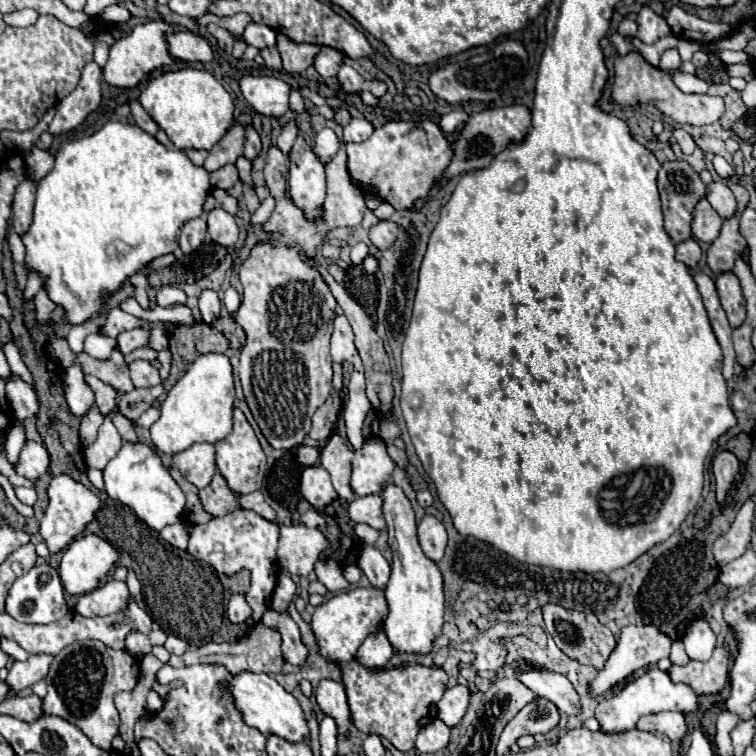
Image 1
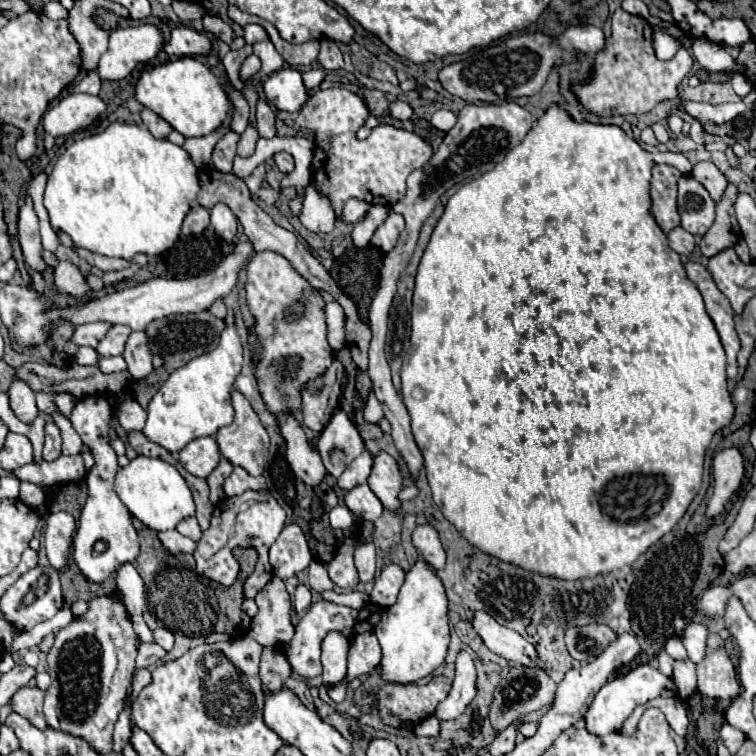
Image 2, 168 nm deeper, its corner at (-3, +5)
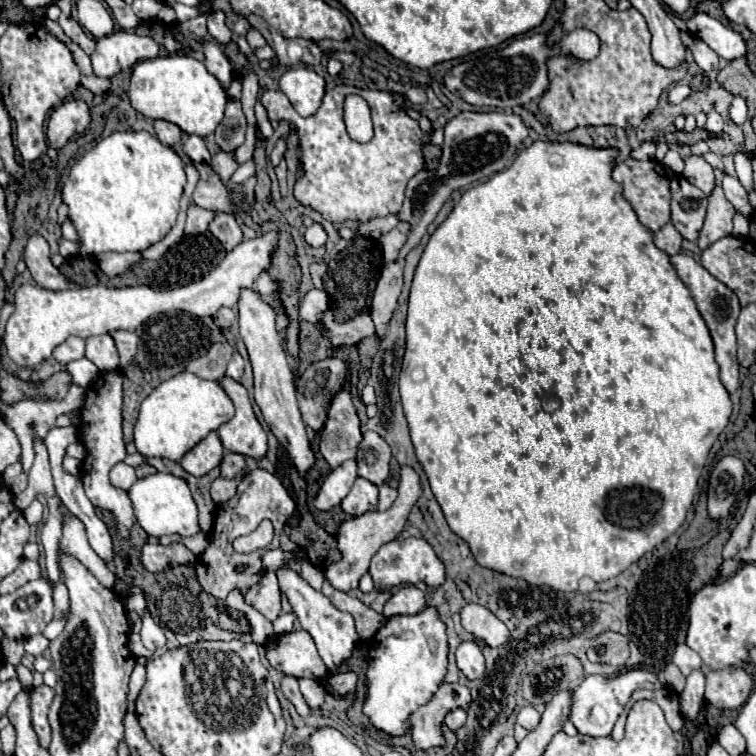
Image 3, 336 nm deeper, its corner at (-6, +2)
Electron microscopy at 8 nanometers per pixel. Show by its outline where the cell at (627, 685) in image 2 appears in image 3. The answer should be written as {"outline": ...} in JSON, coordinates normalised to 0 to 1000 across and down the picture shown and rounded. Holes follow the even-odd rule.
{"outline":[[[837,885],[829,890],[819,890],[816,896],[795,896],[795,893],[776,893],[771,896],[769,906],[758,914],[758,935],[755,935],[755,956],[766,964],[771,972],[782,975],[803,975],[808,972],[811,959],[816,956],[819,946],[827,940],[827,933],[832,930],[835,919],[845,911],[874,911],[874,901],[866,890],[853,885]]]}

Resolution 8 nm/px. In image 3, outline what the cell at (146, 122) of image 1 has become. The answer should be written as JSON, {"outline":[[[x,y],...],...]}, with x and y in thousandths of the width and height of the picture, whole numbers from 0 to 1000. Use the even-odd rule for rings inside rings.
{"outline":[[[208,157],[208,160],[202,163],[202,168],[205,168],[205,179],[208,179],[208,184],[210,184],[216,192],[229,194],[229,192],[237,192],[239,184],[242,184],[242,173],[239,173],[234,165],[224,163],[224,160],[213,160],[213,157]]]}

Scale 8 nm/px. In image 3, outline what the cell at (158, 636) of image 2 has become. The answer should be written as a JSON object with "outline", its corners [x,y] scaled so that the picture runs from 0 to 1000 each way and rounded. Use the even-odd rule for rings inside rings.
{"outline":[[[194,811],[192,819],[189,819],[189,829],[187,829],[187,848],[194,858],[200,861],[210,861],[210,858],[218,858],[221,853],[221,843],[216,837],[216,832],[200,819],[200,813]]]}

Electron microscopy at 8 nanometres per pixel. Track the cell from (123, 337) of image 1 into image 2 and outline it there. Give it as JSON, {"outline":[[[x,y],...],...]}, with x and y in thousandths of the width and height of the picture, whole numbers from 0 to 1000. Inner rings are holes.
{"outline":[[[148,431],[140,444],[132,450],[132,455],[127,458],[127,466],[130,471],[135,474],[143,474],[143,471],[159,471],[164,466],[164,455],[167,455],[167,447],[175,437],[167,434],[167,431]]]}

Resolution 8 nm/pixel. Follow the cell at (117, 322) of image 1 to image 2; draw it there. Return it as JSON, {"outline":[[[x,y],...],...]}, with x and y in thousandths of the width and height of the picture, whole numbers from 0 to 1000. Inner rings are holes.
{"outline":[[[122,426],[122,429],[108,429],[108,431],[103,431],[101,437],[98,437],[98,442],[95,442],[95,452],[101,455],[101,458],[127,458],[127,452],[130,450],[135,450],[135,444],[143,439],[143,434],[146,434],[148,429],[140,429],[140,426]]]}

